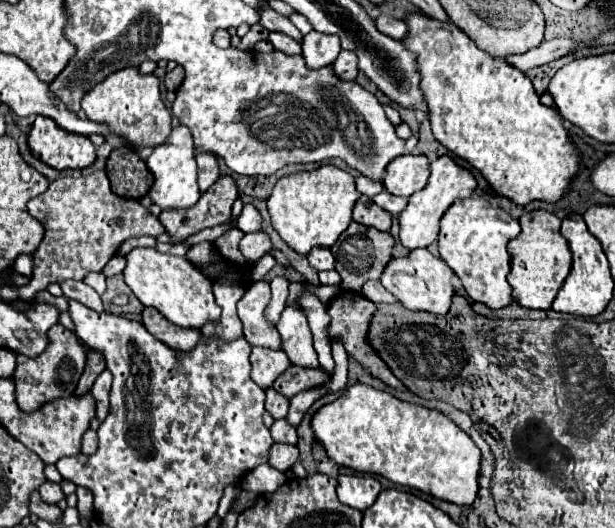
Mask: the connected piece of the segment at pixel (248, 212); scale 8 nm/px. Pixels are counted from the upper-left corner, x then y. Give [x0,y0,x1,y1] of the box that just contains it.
[237,204,263,232]

